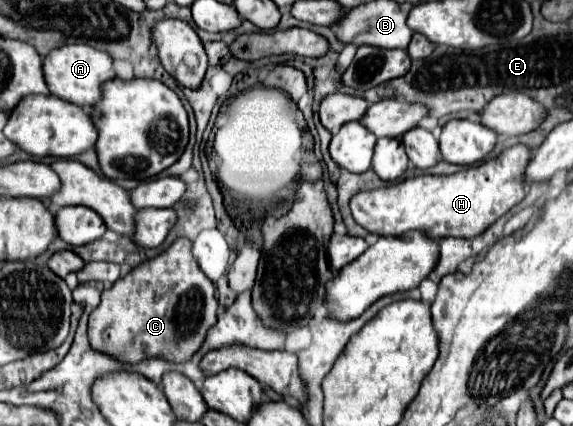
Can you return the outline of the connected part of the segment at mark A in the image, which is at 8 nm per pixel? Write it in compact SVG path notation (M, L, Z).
M62 45L50 51L42 61L42 71L52 95L80 107L92 107L94 103L98 103L98 99L102 97L100 85L108 79L114 79L112 57L90 45Z

